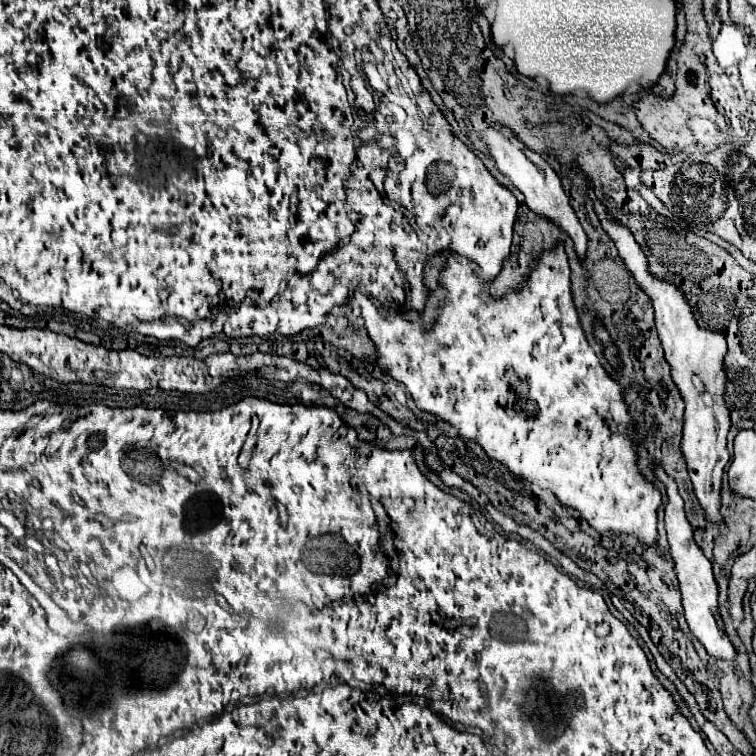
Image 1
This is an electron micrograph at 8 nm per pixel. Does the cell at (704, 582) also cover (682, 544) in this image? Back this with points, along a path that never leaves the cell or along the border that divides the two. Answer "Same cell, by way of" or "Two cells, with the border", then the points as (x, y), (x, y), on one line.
Same cell, by way of (689, 566)

